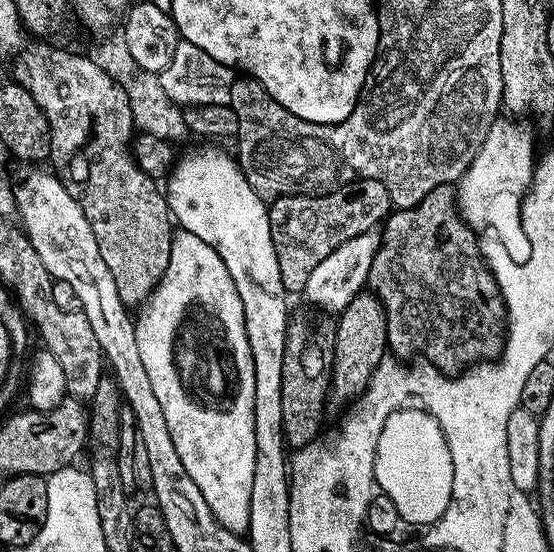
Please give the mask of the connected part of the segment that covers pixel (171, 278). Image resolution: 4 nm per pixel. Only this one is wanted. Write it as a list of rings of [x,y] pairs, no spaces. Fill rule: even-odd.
[[[179,229],[175,233],[172,240],[172,252],[168,260],[168,268],[164,272],[164,276],[158,281],[158,286],[151,294],[149,302],[145,303],[144,311],[146,314],[137,315],[134,327],[136,328],[136,345],[140,348],[140,357],[144,360],[144,369],[148,372],[148,380],[152,384],[153,390],[156,391],[156,400],[160,400],[160,408],[164,412],[164,420],[168,420],[168,432],[172,436],[172,444],[176,448],[176,456],[180,456],[180,464],[184,464],[184,472],[188,472],[188,476],[192,476],[192,480],[196,480],[196,488],[200,488],[200,492],[204,492],[204,500],[208,500],[208,508],[212,508],[212,512],[220,520],[224,520],[224,524],[229,530],[235,532],[245,531],[248,524],[248,508],[250,507],[250,497],[252,496],[252,472],[256,470],[256,436],[254,435],[254,413],[252,412],[252,392],[254,391],[254,373],[252,372],[252,352],[248,348],[248,336],[244,328],[244,304],[240,304],[240,292],[236,292],[236,284],[232,284],[232,276],[228,276],[228,268],[224,268],[224,260],[220,260],[218,253],[208,244],[204,244],[204,240],[200,240],[200,236],[196,236],[192,232]],[[216,314],[226,320],[226,328],[228,328],[228,336],[230,342],[220,342],[220,334],[218,332],[204,332],[200,330],[200,322],[198,320],[206,320],[206,326],[218,326],[216,324]],[[202,374],[240,374],[240,380],[226,380],[226,382],[210,382],[210,384],[202,384],[200,378]],[[206,400],[216,400],[224,402],[224,404],[236,404],[232,406],[232,410],[224,410],[222,414],[216,414],[218,406],[204,406],[202,410],[196,410],[194,406],[202,406]]]

